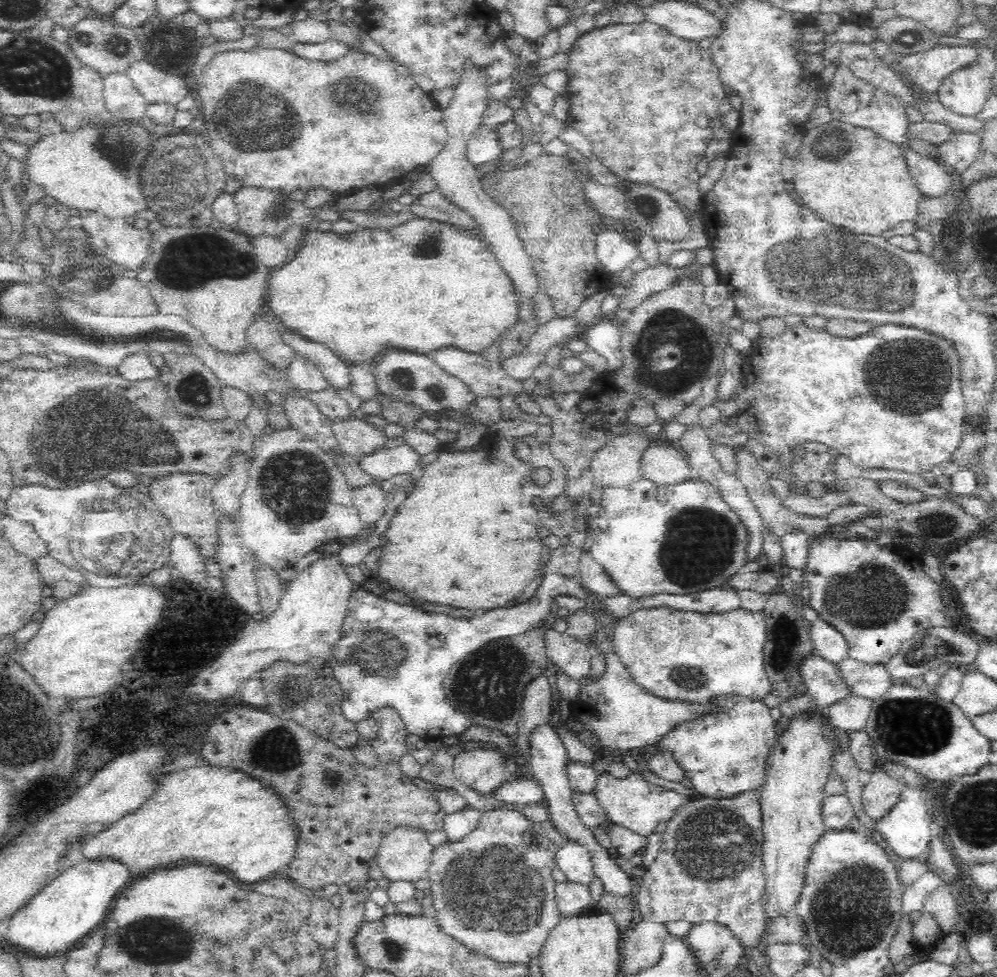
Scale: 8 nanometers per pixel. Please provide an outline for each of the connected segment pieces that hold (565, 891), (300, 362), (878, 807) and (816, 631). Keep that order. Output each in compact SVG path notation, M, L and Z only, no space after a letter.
M557 882L555 884L556 904L564 915L578 915L590 905L590 889L580 882Z
M300 355L292 358L287 380L300 391L312 392L314 395L329 386L320 369L310 359Z
M880 769L873 770L870 781L863 786L861 801L866 816L879 821L897 803L902 781L894 780Z
M824 619L810 622L809 633L814 652L824 660L836 664L849 656L849 648L844 635Z

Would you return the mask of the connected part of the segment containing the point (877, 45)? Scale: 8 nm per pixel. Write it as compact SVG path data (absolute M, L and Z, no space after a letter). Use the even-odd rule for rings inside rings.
M876 36L873 38L871 44L875 54L883 60L884 63L894 63L894 65L902 65L902 69L906 71L908 79L914 81L920 89L928 91L930 94L935 93L942 86L944 78L958 72L958 70L964 70L968 66L972 66L976 60L978 60L980 50L973 48L972 46L946 46L936 45L932 49L924 50L916 55L900 56L892 53L892 50L886 47L886 44L878 42Z

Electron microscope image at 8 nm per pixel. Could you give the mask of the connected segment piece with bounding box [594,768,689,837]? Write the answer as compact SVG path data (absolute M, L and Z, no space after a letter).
M640 768L638 772L630 771L624 778L615 778L608 772L598 774L594 796L606 811L610 824L623 826L646 837L654 832L660 821L672 818L672 815L676 814L676 809L689 800L689 797L678 792L650 784L646 776L640 772Z

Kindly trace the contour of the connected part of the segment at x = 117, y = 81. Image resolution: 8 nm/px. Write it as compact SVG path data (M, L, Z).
M122 73L103 75L103 99L107 110L116 120L142 118L149 105L136 90L130 77Z

